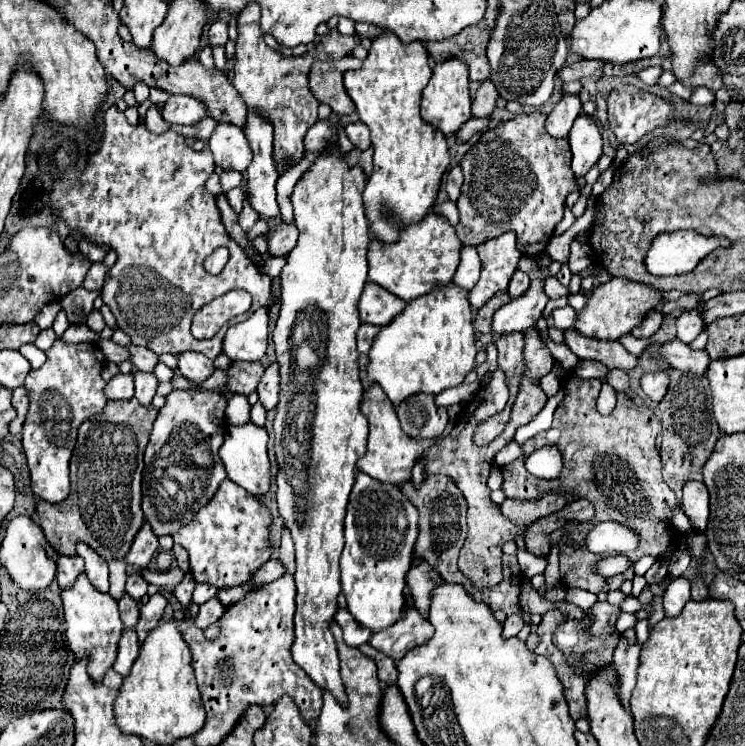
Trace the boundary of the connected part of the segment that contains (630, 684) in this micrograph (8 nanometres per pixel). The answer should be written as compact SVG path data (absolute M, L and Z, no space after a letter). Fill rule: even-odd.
M621 636L619 646L615 648L615 656L613 656L613 666L615 666L617 674L619 674L619 700L623 702L623 708L627 708L627 710L629 710L631 692L635 688L639 652L641 652L639 644L629 646L627 640Z

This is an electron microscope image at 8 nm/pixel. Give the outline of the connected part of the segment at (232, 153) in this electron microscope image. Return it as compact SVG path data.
M217 124L209 138L209 148L215 156L215 162L225 170L245 172L253 158L245 132L231 124Z

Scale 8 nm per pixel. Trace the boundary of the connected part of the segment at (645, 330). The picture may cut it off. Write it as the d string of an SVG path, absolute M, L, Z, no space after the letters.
M651 310L651 314L647 314L647 318L643 318L643 322L639 326L635 326L635 330L631 330L631 334L637 338L649 338L659 330L661 320L663 320L663 316L657 310Z

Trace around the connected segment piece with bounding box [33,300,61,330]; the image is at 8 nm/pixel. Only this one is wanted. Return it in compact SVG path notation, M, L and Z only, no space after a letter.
M55 300L55 302L49 302L49 304L45 304L43 308L41 308L41 312L35 316L35 324L37 326L41 326L41 330L45 330L45 328L51 328L53 326L53 320L55 320L55 316L57 316L57 312L61 310L61 304Z

